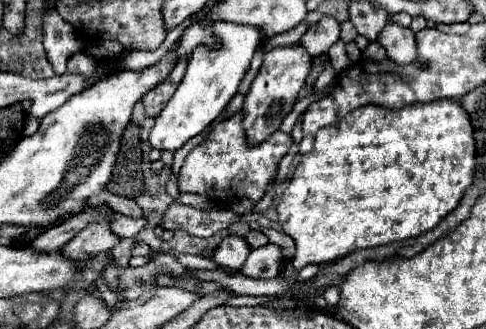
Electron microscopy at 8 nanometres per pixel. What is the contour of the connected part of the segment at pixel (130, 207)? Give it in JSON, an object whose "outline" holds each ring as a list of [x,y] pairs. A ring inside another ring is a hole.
{"outline":[[[100,191],[98,195],[92,195],[88,199],[88,205],[94,207],[94,205],[98,205],[102,201],[108,201],[108,205],[112,205],[118,213],[122,213],[126,217],[132,217],[132,219],[142,219],[144,217],[144,213],[142,213],[142,209],[138,207],[136,201],[132,201],[130,197],[118,197],[114,193],[110,193],[110,191]]]}

